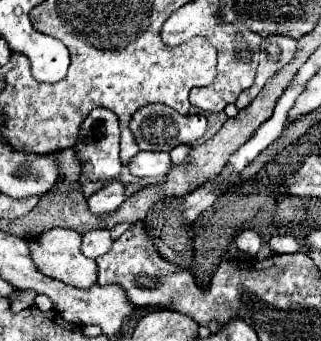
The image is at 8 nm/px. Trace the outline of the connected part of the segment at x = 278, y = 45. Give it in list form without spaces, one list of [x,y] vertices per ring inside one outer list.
[[[278,34],[264,36],[262,46],[260,46],[260,62],[258,62],[256,80],[248,90],[244,90],[238,96],[236,106],[246,108],[256,98],[256,94],[264,88],[268,78],[274,76],[284,64],[288,64],[294,58],[294,54],[296,54],[296,40],[294,38],[278,36]]]

